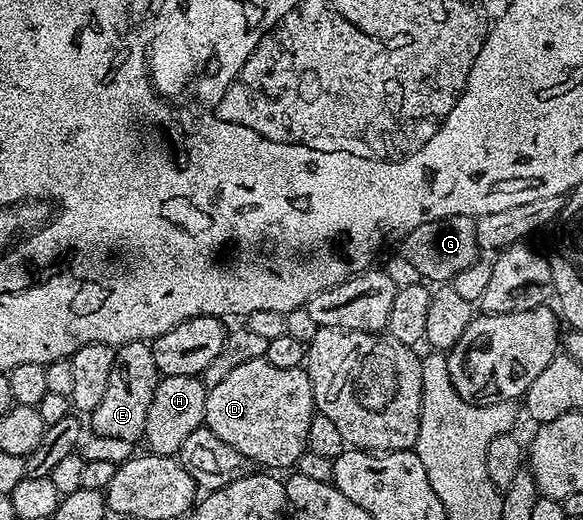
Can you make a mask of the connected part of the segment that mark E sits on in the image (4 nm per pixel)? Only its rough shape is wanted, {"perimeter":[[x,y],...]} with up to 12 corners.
{"perimeter":[[148,342],[115,350],[97,437],[138,442],[160,376]]}

